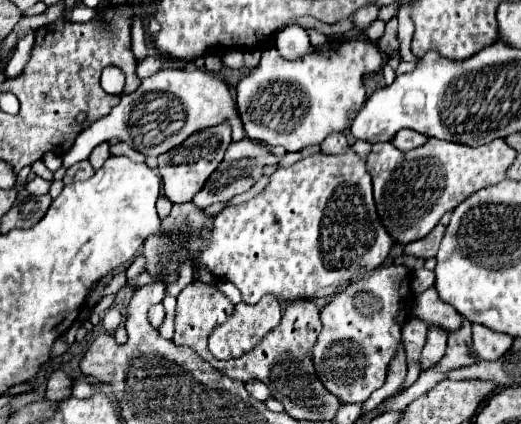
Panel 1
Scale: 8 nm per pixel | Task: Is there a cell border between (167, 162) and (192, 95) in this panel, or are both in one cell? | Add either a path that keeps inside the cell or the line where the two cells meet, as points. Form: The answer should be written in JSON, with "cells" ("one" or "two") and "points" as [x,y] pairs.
{"cells":"two","points":[[158,158],[162,153],[167,153],[170,149],[182,145],[194,133],[217,127],[225,122],[231,125],[233,142]]}

